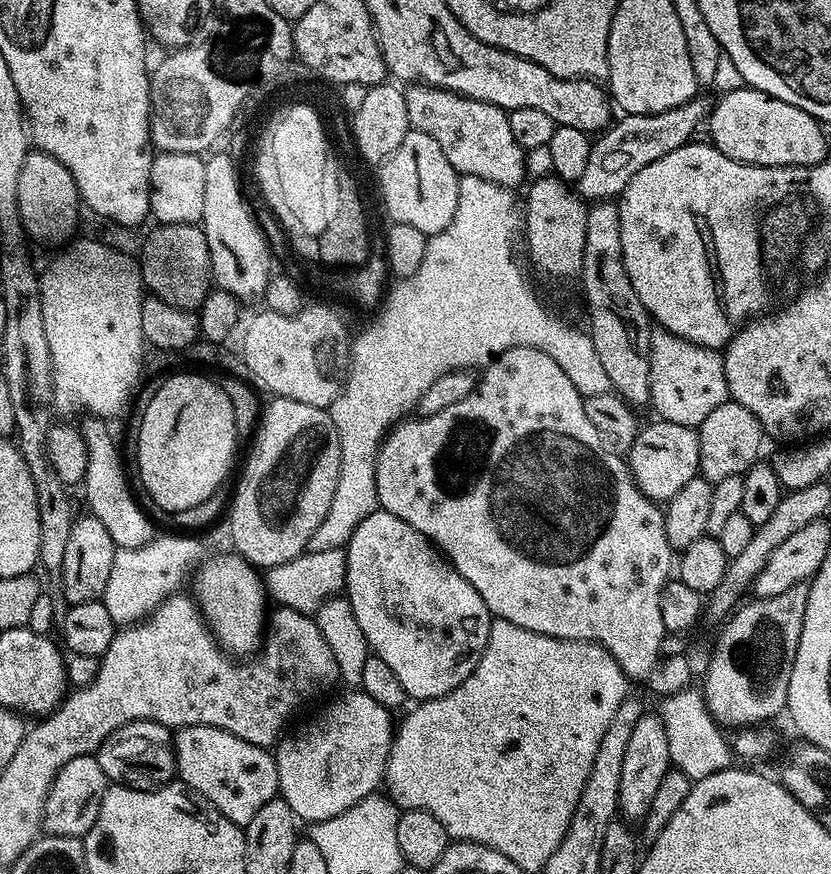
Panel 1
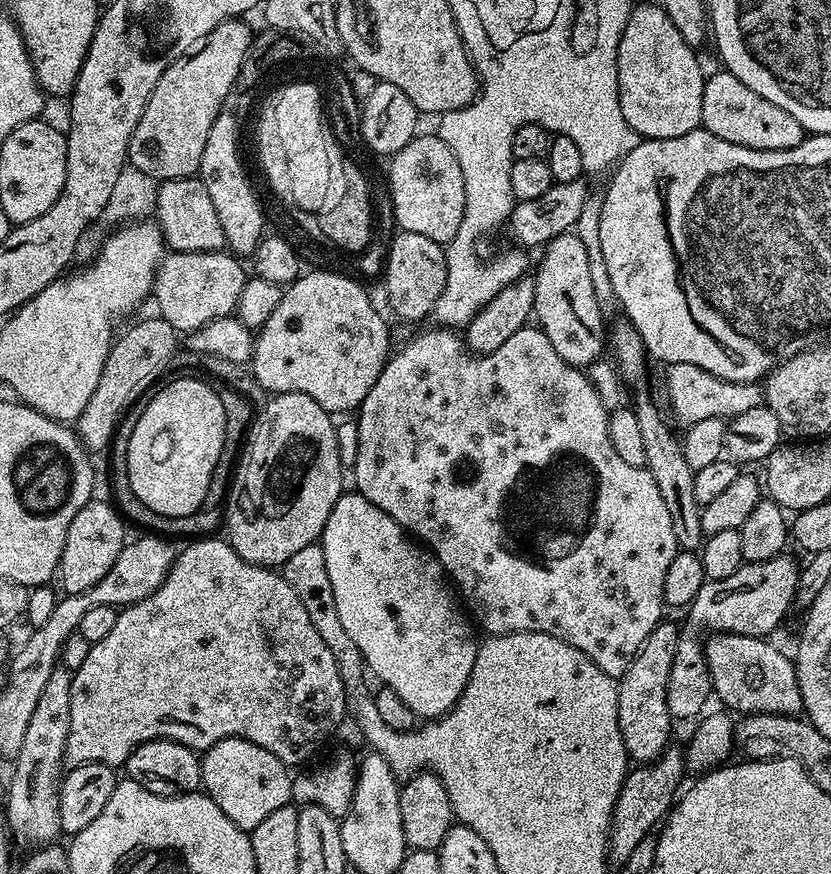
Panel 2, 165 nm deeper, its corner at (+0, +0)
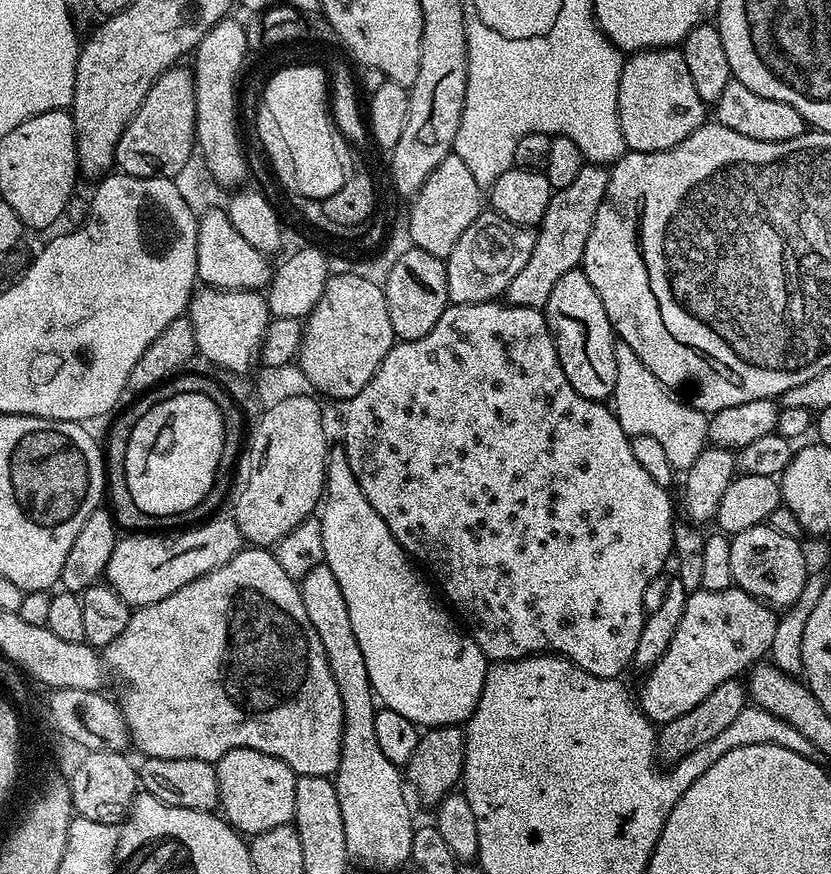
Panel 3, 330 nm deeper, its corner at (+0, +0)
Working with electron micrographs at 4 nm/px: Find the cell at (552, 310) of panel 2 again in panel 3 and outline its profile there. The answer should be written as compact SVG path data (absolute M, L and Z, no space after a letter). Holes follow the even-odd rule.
M583 267L574 270L566 270L562 278L550 290L550 298L545 302L543 309L544 317L548 319L548 329L552 332L552 341L558 354L558 362L574 390L582 394L587 400L607 401L615 390L617 367L615 366L615 346L618 337L612 331L612 323L606 314L606 306L602 306L602 298L598 298L598 290L590 286L590 278L586 278Z

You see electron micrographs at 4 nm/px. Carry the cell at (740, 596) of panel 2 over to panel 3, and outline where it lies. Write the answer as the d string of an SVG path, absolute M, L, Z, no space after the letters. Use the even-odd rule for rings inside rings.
M735 586L691 593L666 654L645 675L649 676L640 688L640 696L638 692L640 711L659 726L686 714L686 710L694 710L710 690L747 673L771 653L777 619L768 605Z

